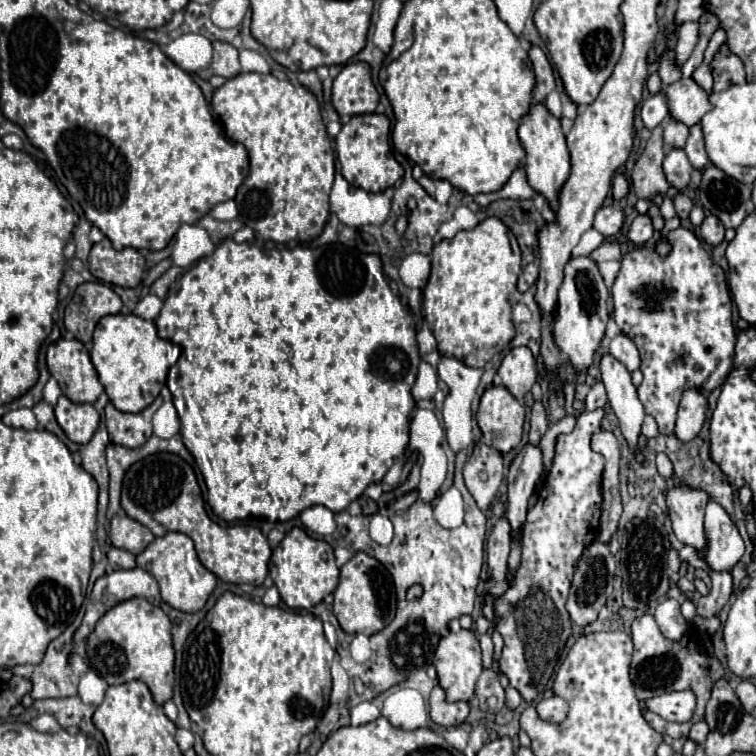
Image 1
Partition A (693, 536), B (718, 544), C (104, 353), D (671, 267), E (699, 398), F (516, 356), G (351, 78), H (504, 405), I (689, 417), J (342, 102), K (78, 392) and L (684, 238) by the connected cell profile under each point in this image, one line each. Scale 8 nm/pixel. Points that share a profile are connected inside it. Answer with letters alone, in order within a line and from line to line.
A
B
C
D L
E I
F
G J
H
K

